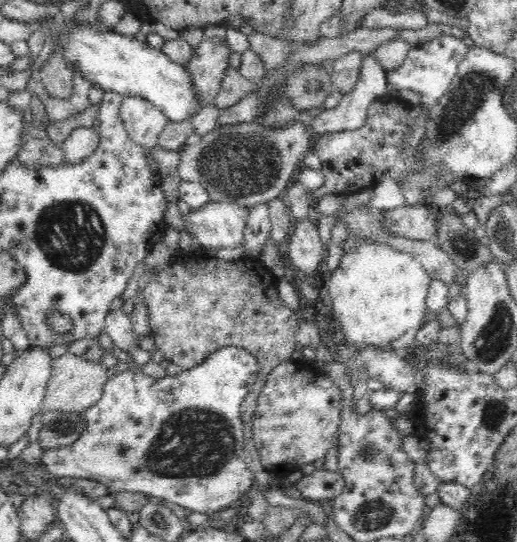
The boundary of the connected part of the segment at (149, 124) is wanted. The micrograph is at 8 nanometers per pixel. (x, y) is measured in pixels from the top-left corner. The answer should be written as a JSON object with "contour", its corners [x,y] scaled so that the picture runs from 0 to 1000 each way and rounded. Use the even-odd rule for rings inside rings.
{"contour":[[[267,177],[242,179],[232,210],[250,253],[284,280],[302,271],[304,255],[325,229],[306,197]]]}

